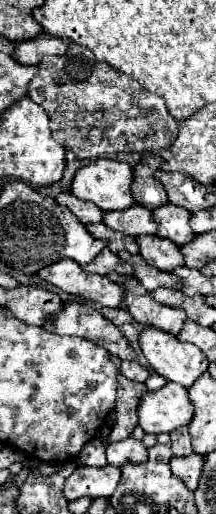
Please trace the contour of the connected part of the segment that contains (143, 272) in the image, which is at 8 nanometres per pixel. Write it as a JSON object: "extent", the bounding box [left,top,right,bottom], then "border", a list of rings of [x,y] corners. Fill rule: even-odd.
{"extent":[119,250,181,290],"border":[[[123,250],[123,252],[119,252],[119,256],[133,266],[133,276],[137,280],[141,280],[141,286],[145,290],[153,290],[159,286],[181,290],[181,280],[177,280],[177,276],[173,276],[171,272],[161,272],[161,270],[145,264],[145,260],[141,260],[139,254],[129,254]]]}

